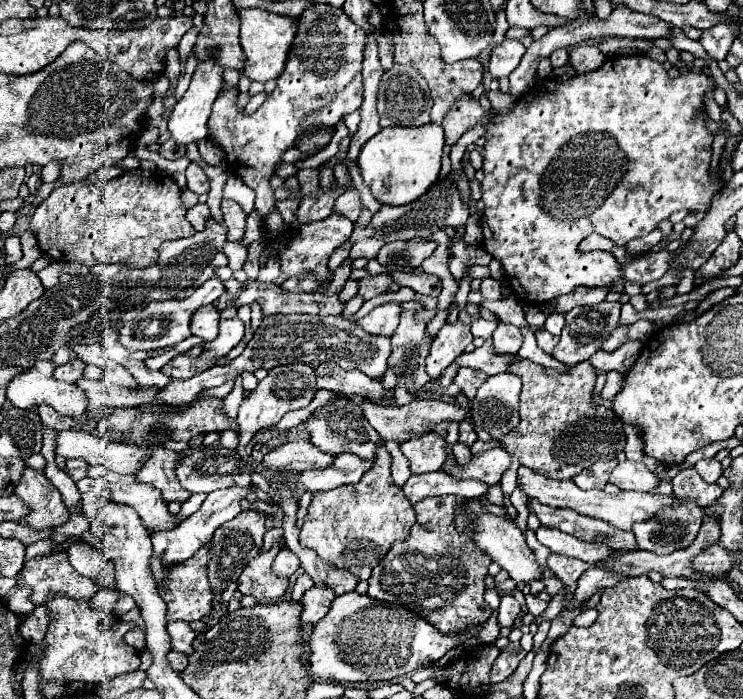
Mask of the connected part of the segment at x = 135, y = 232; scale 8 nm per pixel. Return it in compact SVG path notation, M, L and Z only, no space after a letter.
M133 169L109 181L83 181L55 187L51 195L35 209L29 229L35 233L41 251L51 255L55 261L77 261L89 267L99 263L125 263L125 269L145 269L157 263L157 251L163 241L181 239L195 233L191 223L187 223L185 213L187 209L181 203L181 189L171 175L163 171Z

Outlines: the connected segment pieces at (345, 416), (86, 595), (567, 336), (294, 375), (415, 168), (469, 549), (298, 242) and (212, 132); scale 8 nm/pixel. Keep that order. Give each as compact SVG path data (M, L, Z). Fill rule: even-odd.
M337 393L337 397L331 403L317 407L313 411L311 419L305 423L305 429L309 433L309 441L315 447L319 447L321 451L333 453L333 455L355 453L361 459L373 459L377 443L383 443L383 439L379 437L379 433L363 417L361 405L353 403L347 395L341 395L341 393Z
M65 553L35 557L27 561L21 569L19 585L29 585L33 589L31 601L43 605L51 595L69 595L73 599L91 599L99 587L81 577L69 563Z
M601 301L597 305L575 307L575 309L567 311L565 313L565 327L563 327L563 333L561 333L561 341L555 347L555 351L551 353L551 357L555 357L557 361L561 361L565 365L575 365L575 363L587 361L595 351L599 351L601 343L615 329L615 325L619 321L619 309L621 309L621 303Z
M293 363L293 365L285 365L285 367L277 367L271 369L269 375L251 391L251 397L245 397L245 401L239 407L239 445L245 447L253 435L257 431L261 431L263 427L275 425L287 411L295 411L295 409L303 409L311 403L311 399L315 397L315 371L309 365L303 363Z
M437 123L421 127L387 127L365 143L357 165L365 185L381 205L407 205L425 195L437 183L443 147L443 127Z
M443 495L429 497L415 505L417 521L407 539L395 541L391 551L379 561L369 577L367 595L389 601L425 617L441 633L479 627L491 615L491 607L483 599L485 577L491 557L467 535L455 531L455 503L461 497Z
M331 213L327 219L323 221L311 221L311 223L301 223L297 227L297 233L295 237L277 253L277 257L281 259L281 271L287 275L287 277L295 277L295 275L301 275L301 273L313 273L319 283L325 283L329 279L329 267L327 267L327 261L331 257L331 253L341 245L345 243L353 233L353 223L339 215L339 213Z
M315 3L303 15L299 17L299 31L295 35L295 43L291 47L285 71L277 79L275 91L265 99L265 103L251 115L245 117L237 111L237 89L223 89L213 105L207 126L209 139L221 145L227 153L229 167L233 175L243 179L247 187L255 191L255 211L265 221L267 215L277 207L271 187L271 177L275 175L275 169L281 163L281 155L295 147L297 139L303 139L305 135L313 135L311 131L321 129L335 129L335 125L349 113L357 111L363 101L363 77L359 75L359 63L363 63L363 47L367 45L367 31L361 27L355 27L351 19L341 9L335 9L331 5Z

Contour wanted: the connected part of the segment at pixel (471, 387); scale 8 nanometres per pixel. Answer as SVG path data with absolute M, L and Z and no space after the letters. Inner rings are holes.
M460 367L453 382L463 389L463 393L467 395L467 399L473 399L475 393L477 393L477 389L483 385L485 379L487 379L487 375L483 375L483 371ZM465 389L467 389L467 391L465 391Z

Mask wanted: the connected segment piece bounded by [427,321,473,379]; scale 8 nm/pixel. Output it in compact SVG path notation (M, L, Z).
M445 321L437 337L433 339L431 353L427 357L427 373L433 375L433 379L437 379L445 371L445 367L449 367L465 351L465 347L471 341L473 341L473 335L469 325L461 321L457 323Z

